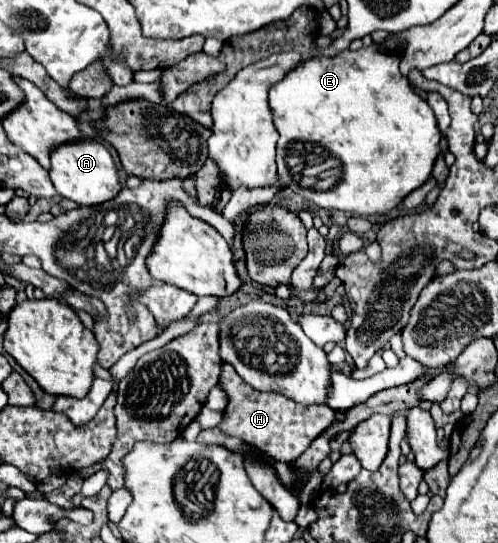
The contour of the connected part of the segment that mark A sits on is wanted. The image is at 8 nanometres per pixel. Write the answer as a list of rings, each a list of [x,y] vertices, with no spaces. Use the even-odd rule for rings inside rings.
[[[80,137],[80,141],[72,143],[62,143],[50,151],[50,179],[62,197],[72,199],[78,205],[104,203],[122,189],[112,155],[100,141],[88,137]]]

